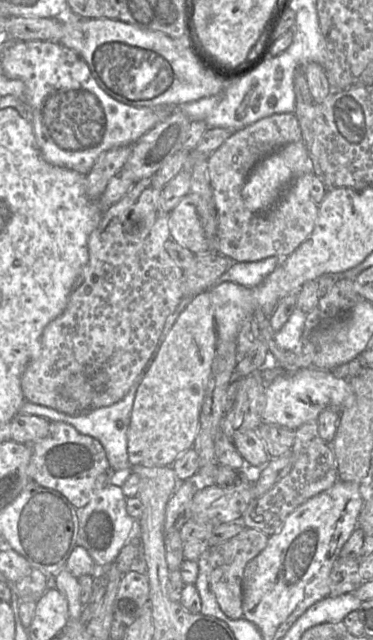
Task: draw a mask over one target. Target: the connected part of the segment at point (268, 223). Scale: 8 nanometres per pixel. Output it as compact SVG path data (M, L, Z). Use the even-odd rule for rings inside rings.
M294 113L273 114L235 131L208 158L210 185L218 214L215 240L206 238L190 194L184 196L169 213L171 239L194 254L217 252L232 262L253 262L292 254L312 233L318 217L319 206L310 195L312 180L316 176L314 172L297 177L265 213L254 213L245 206L242 189L251 170L260 160L298 141L303 141L303 138Z

